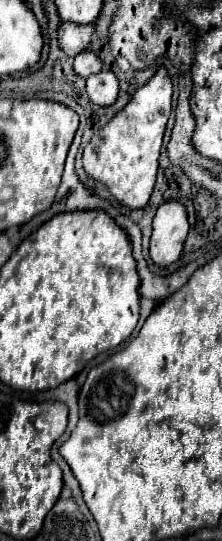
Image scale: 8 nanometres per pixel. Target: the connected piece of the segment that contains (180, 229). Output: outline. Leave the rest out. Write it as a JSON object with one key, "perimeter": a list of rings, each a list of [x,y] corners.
{"perimeter":[[[166,201],[158,207],[154,217],[154,231],[150,239],[150,257],[158,267],[168,267],[180,259],[184,239],[188,233],[188,217],[184,205]]]}

